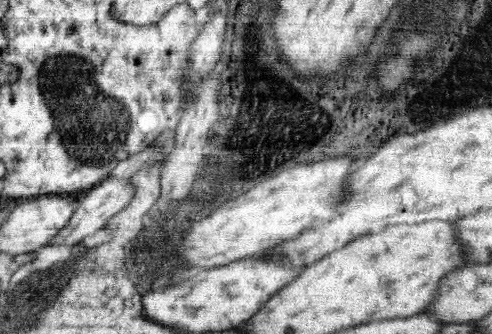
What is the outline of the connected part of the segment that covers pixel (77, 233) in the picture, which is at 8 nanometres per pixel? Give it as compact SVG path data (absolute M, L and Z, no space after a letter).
M107 177L101 184L93 187L80 202L78 201L76 210L71 215L70 222L50 240L50 246L77 245L87 236L94 235L108 224L108 220L112 218L112 215L122 212L130 204L132 196L134 196L134 185L130 183L130 179Z

